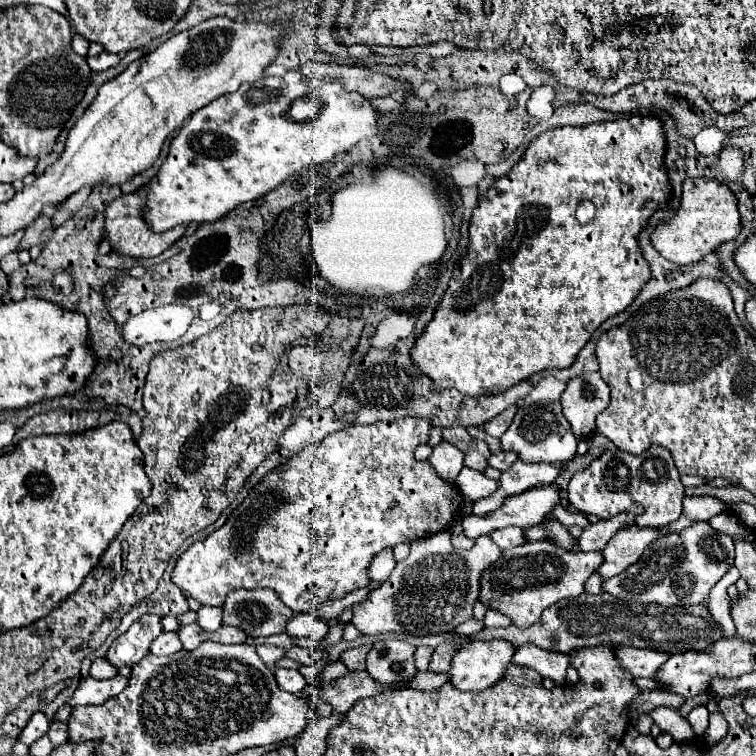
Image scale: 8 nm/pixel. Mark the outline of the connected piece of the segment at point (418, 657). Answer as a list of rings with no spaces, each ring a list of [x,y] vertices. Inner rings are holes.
[[[417,646],[415,648],[415,666],[417,666],[417,670],[427,670],[431,654],[433,654],[431,646]]]

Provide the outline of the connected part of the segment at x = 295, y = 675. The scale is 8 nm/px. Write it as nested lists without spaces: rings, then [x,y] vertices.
[[[277,668],[275,678],[277,678],[277,684],[281,686],[281,690],[291,692],[291,694],[297,694],[307,684],[305,676],[299,670],[291,670],[291,668]]]

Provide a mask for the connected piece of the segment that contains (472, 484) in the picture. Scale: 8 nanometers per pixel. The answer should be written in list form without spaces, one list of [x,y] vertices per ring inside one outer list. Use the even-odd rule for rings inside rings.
[[[463,468],[461,474],[457,476],[455,484],[471,500],[487,498],[487,496],[491,496],[495,492],[495,486],[499,486],[497,480],[491,480],[483,472],[477,472],[477,470],[471,470],[471,468]]]

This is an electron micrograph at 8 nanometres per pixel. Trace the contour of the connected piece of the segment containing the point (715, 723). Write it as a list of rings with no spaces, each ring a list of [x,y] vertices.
[[[715,712],[709,718],[709,728],[705,730],[705,734],[701,738],[701,744],[705,748],[711,748],[713,744],[717,744],[725,736],[725,732],[727,732],[727,722],[725,722],[725,718],[723,718],[721,712]]]

